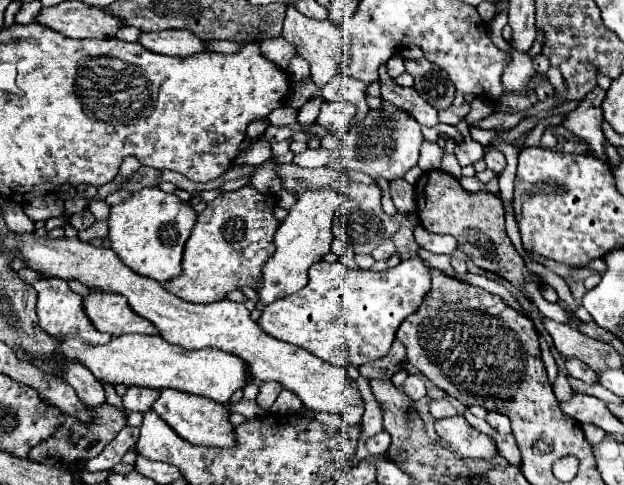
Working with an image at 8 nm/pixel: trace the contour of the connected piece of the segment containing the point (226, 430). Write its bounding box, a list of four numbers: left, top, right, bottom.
[152,389,236,447]

